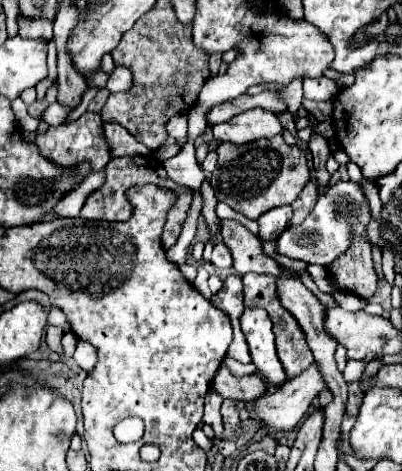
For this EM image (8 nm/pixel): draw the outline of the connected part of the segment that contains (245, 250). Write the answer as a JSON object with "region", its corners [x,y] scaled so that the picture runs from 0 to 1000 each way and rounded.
{"region":[[[555,467],[550,501],[555,501],[560,522],[575,531],[580,569],[595,586],[609,586],[614,577],[639,577],[639,582],[689,582],[694,577],[694,561],[649,531],[639,501],[629,501],[595,471]]]}

